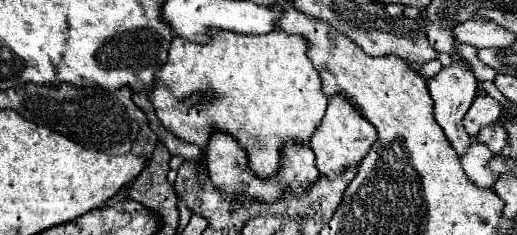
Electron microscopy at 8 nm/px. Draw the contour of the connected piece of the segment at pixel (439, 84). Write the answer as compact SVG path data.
M453 63L451 67L441 69L433 79L429 79L427 87L429 87L429 93L435 101L435 119L437 119L437 123L443 127L443 131L445 131L451 147L457 151L457 155L463 157L469 149L469 135L465 135L465 129L463 129L463 115L467 113L469 105L475 99L475 91L477 91L475 75L467 67L463 67L459 63Z

